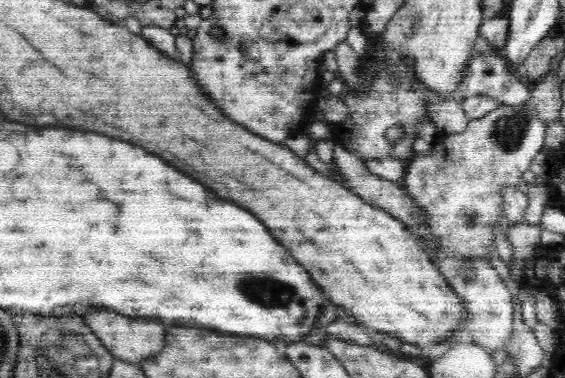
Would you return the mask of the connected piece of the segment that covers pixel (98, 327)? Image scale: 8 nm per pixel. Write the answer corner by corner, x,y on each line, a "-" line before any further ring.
90,312
84,316
84,322
94,331
107,350
115,360
124,362
142,362
148,356
158,354
164,348
164,334
166,330
162,328
160,322
148,322
148,320
138,320
138,318
128,318
122,314
114,312

